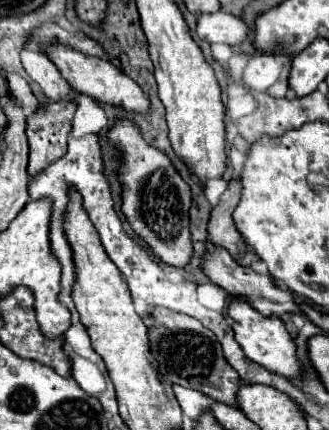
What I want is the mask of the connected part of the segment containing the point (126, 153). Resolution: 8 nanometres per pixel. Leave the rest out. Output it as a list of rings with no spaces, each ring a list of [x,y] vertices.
[[[117,119],[107,133],[107,139],[119,153],[121,167],[117,169],[117,177],[123,187],[121,211],[133,227],[133,233],[165,265],[187,267],[193,257],[193,239],[189,233],[189,185],[181,179],[169,157],[143,139],[133,121]]]

